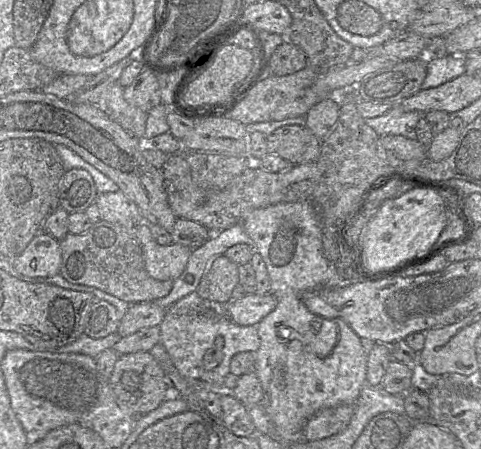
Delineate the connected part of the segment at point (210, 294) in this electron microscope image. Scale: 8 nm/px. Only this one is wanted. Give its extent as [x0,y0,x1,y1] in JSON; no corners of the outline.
[196,255,238,304]

